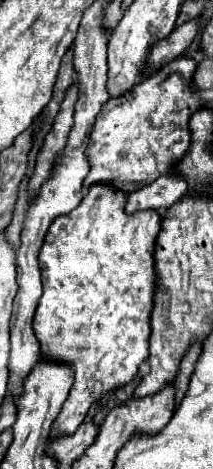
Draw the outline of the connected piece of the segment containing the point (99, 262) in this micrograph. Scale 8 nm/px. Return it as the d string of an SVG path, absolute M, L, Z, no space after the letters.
M93 183L89 189L87 189L87 195L83 197L83 201L79 203L79 207L75 207L69 215L59 215L47 235L45 235L45 243L39 251L39 263L41 263L41 279L43 279L43 297L39 299L39 305L37 305L37 311L35 311L35 319L33 319L33 329L35 329L35 335L41 343L41 351L49 357L49 359L55 359L55 361L63 361L63 363L71 363L73 369L75 369L75 383L73 383L73 389L69 393L69 399L65 401L63 405L63 411L57 419L57 423L53 423L53 429L51 429L51 437L49 441L53 441L55 437L62 434L73 433L85 419L85 413L89 411L89 407L99 401L105 393L109 393L111 389L115 387L121 387L125 383L129 383L135 375L137 375L137 369L143 361L149 359L149 337L151 337L151 313L153 313L153 305L155 305L155 291L157 291L157 269L155 269L155 241L157 241L157 235L161 231L161 215L157 209L143 209L143 211L135 211L135 213L127 213L125 211L125 203L127 203L127 195L123 189L117 189L113 187L111 183Z

